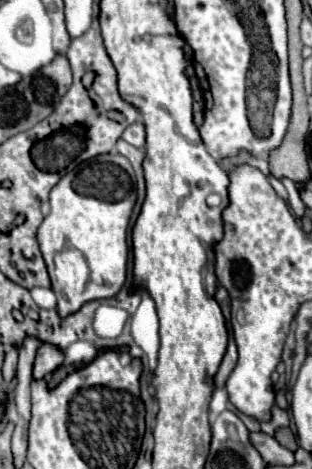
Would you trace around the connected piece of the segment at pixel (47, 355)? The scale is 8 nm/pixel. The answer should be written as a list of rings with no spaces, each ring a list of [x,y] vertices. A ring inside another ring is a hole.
[[[40,343],[36,361],[34,361],[34,379],[44,379],[60,365],[62,365],[62,351],[56,347],[50,347],[48,343]]]

